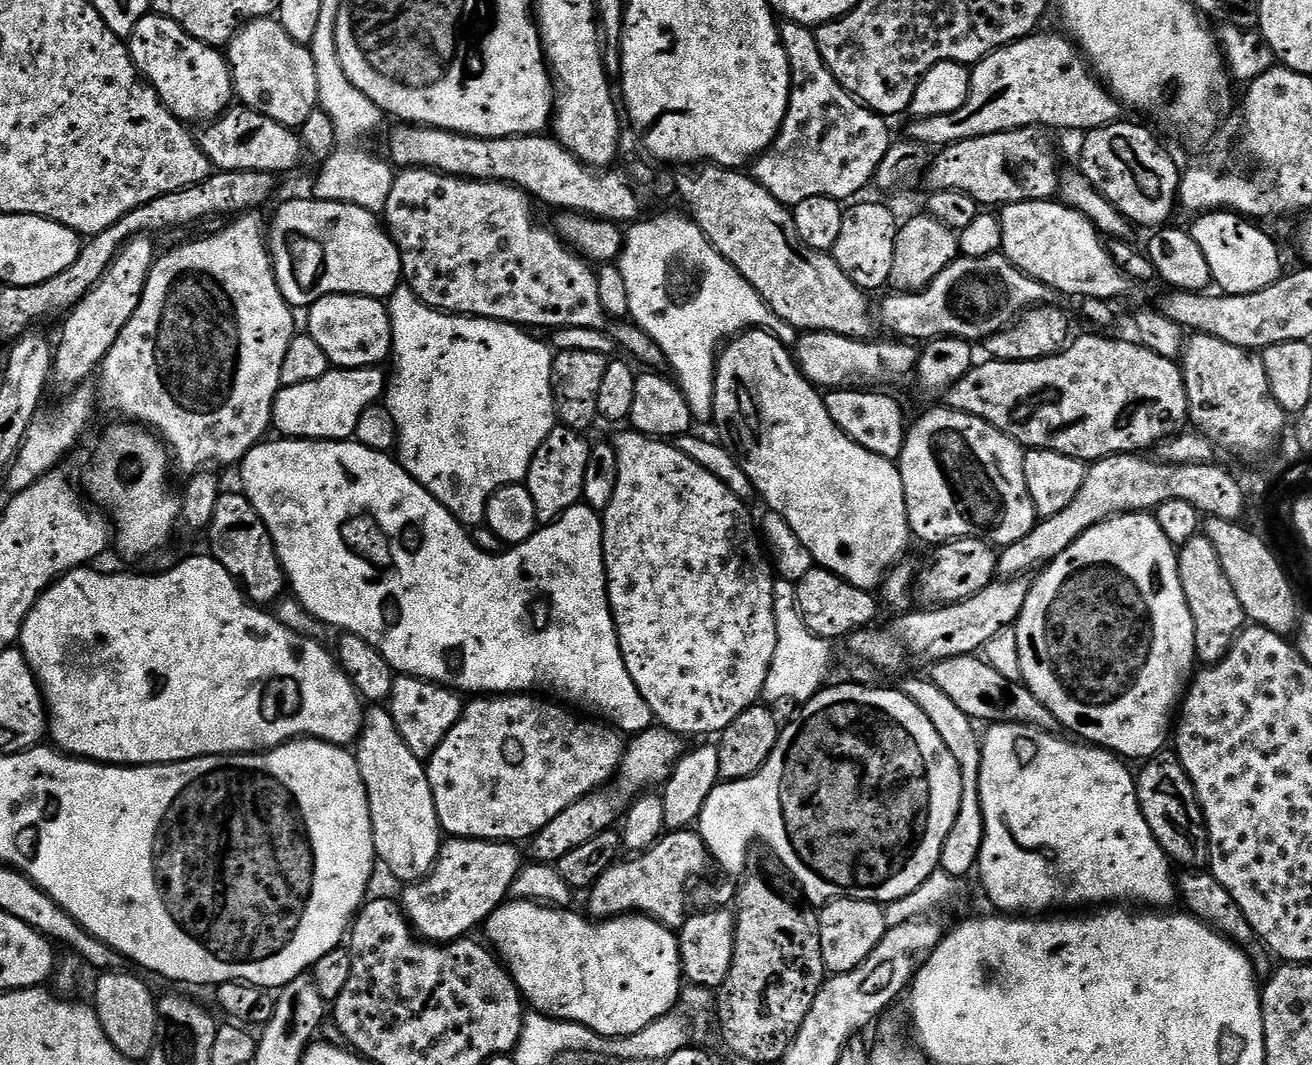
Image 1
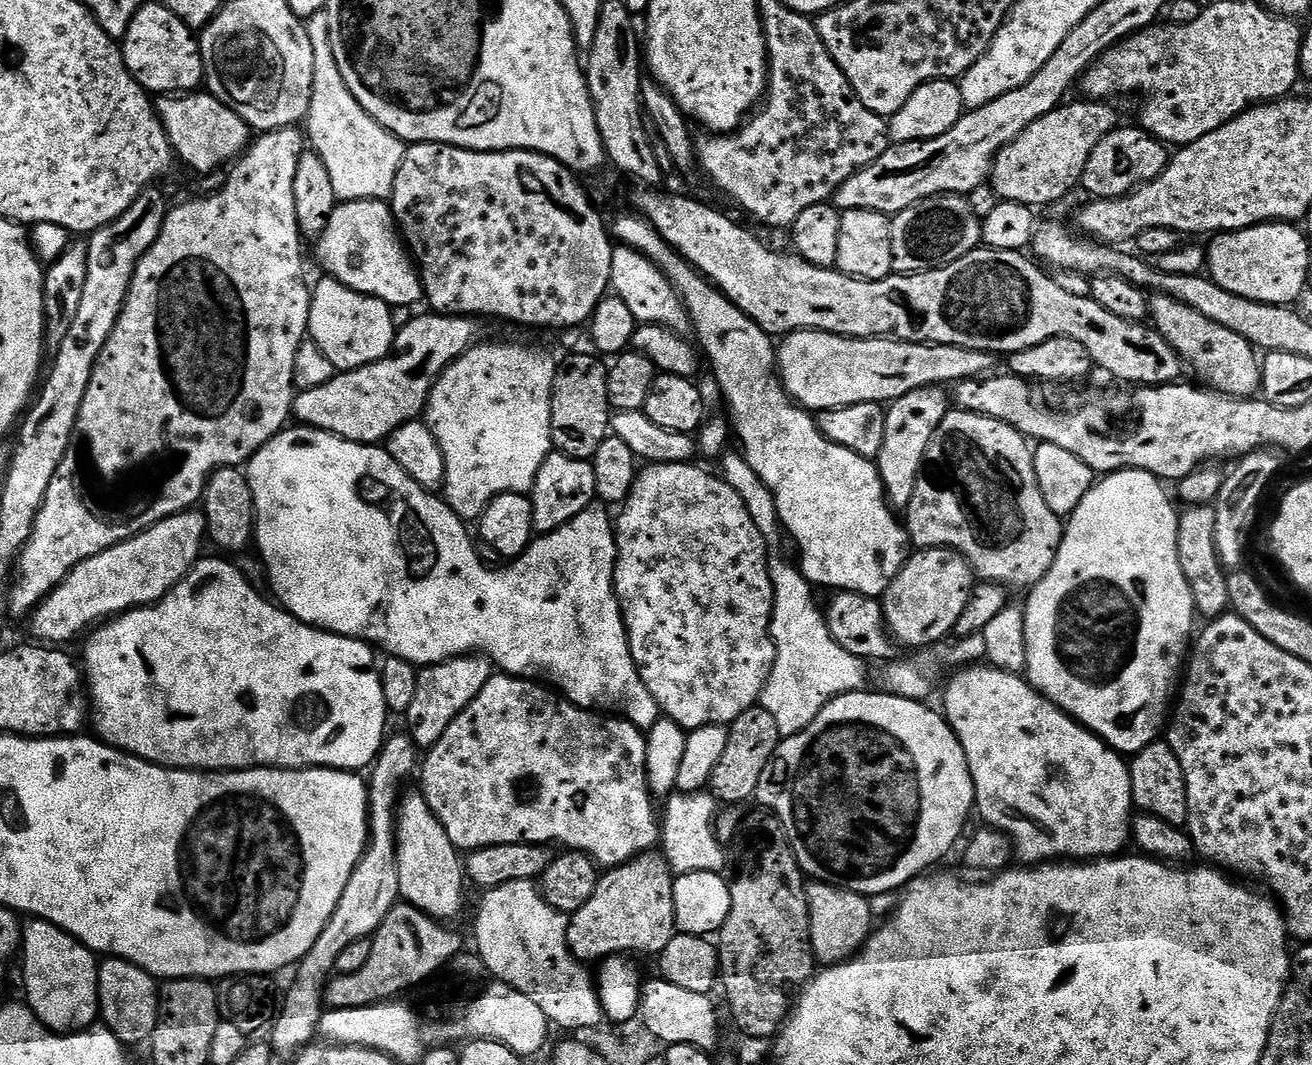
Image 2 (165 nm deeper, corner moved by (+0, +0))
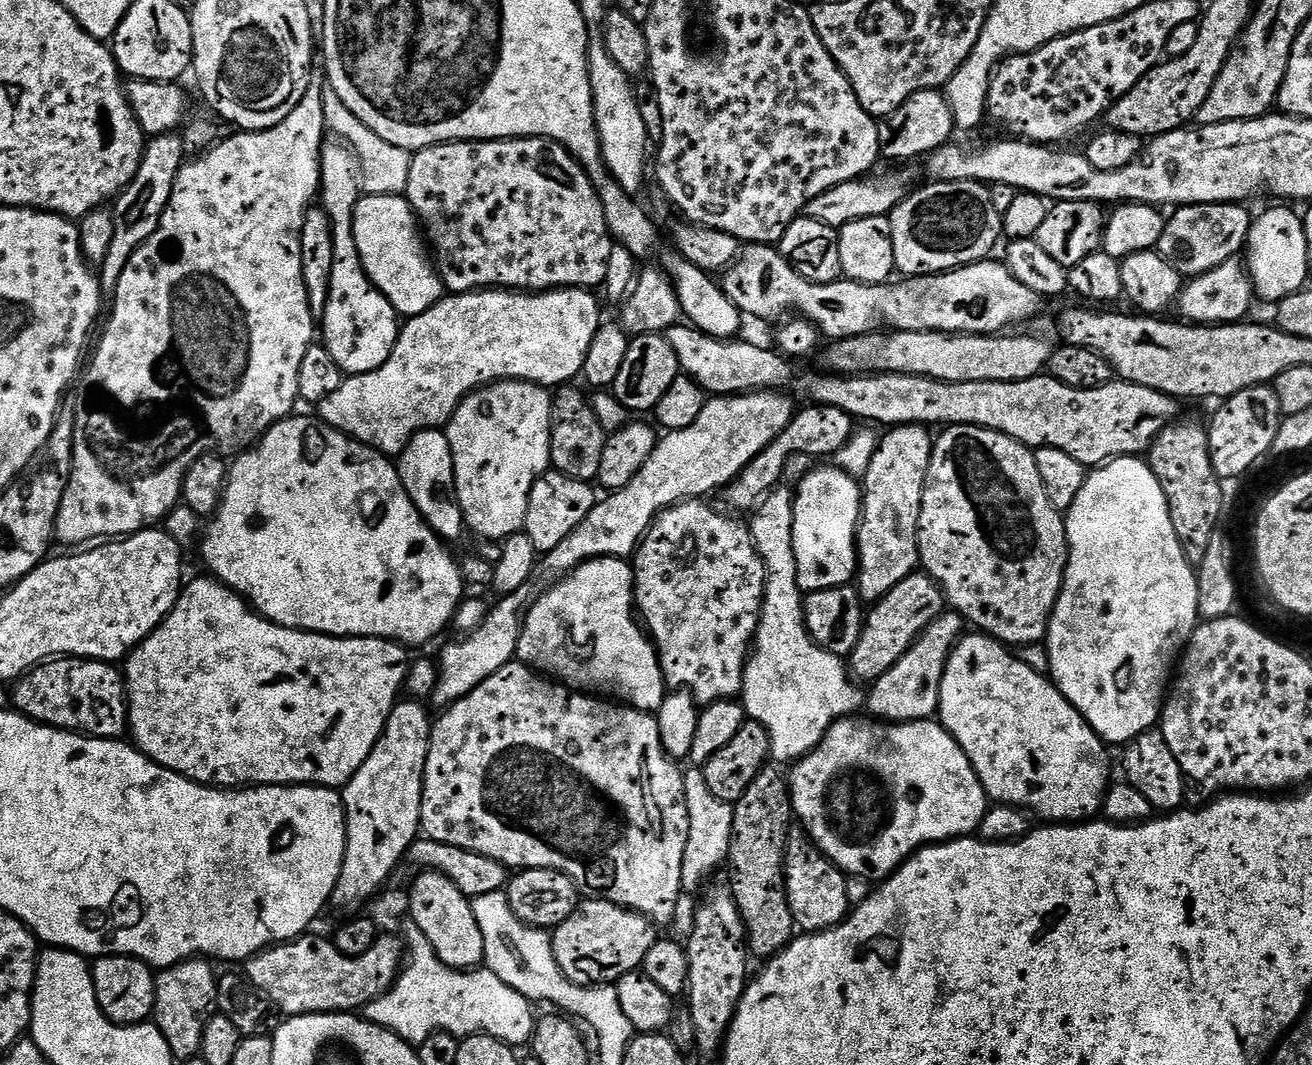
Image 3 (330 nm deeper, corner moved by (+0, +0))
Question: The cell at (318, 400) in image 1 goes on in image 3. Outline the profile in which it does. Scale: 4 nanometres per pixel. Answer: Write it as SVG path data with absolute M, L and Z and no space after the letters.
M557 288L547 292L537 292L529 294L524 290L477 290L475 292L458 292L455 294L445 295L437 304L427 308L422 314L411 317L407 321L408 324L399 329L396 337L396 345L390 354L390 358L378 370L370 370L366 374L358 374L357 376L348 376L342 382L342 386L338 386L338 390L334 390L334 394L330 394L330 398L326 398L318 405L319 419L325 424L329 424L331 428L337 428L339 432L344 432L359 444L367 444L369 448L374 448L378 452L384 453L389 458L399 457L400 451L410 442L410 438L414 434L418 434L424 428L443 429L447 425L448 420L454 414L454 410L458 410L458 406L465 398L476 389L496 383L497 380L528 380L531 384L541 386L564 386L581 375L584 371L584 363L586 362L586 350L590 350L590 342L594 342L594 334L600 329L602 317L600 317L600 304L595 300L591 291L583 288Z

